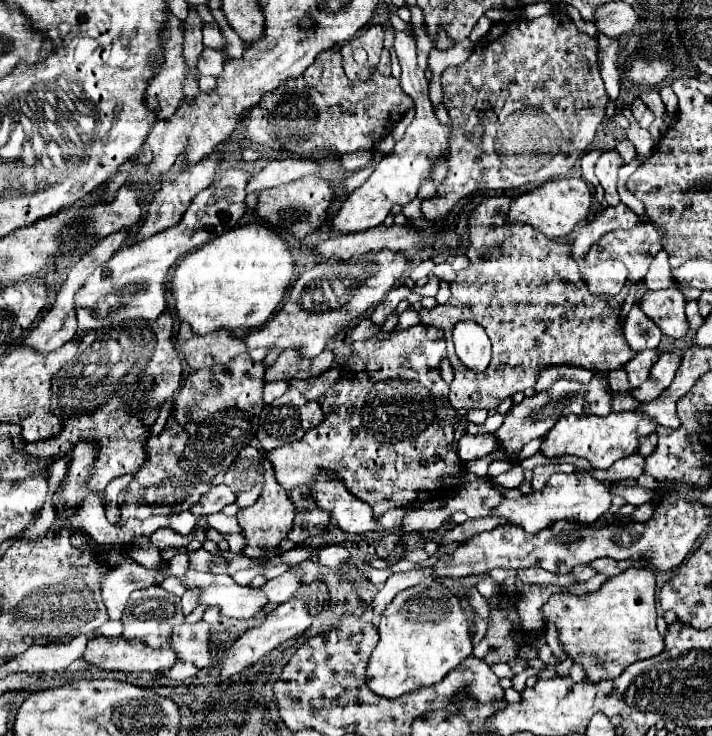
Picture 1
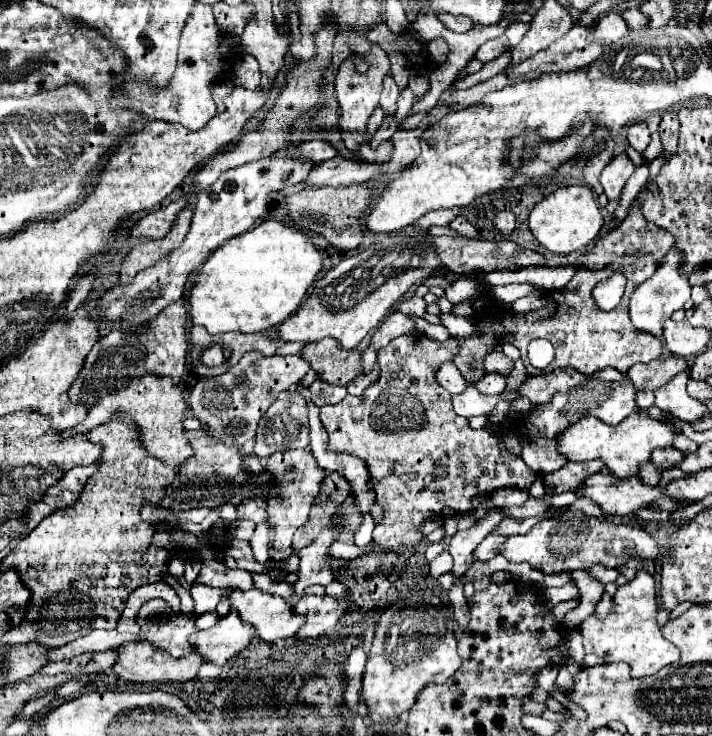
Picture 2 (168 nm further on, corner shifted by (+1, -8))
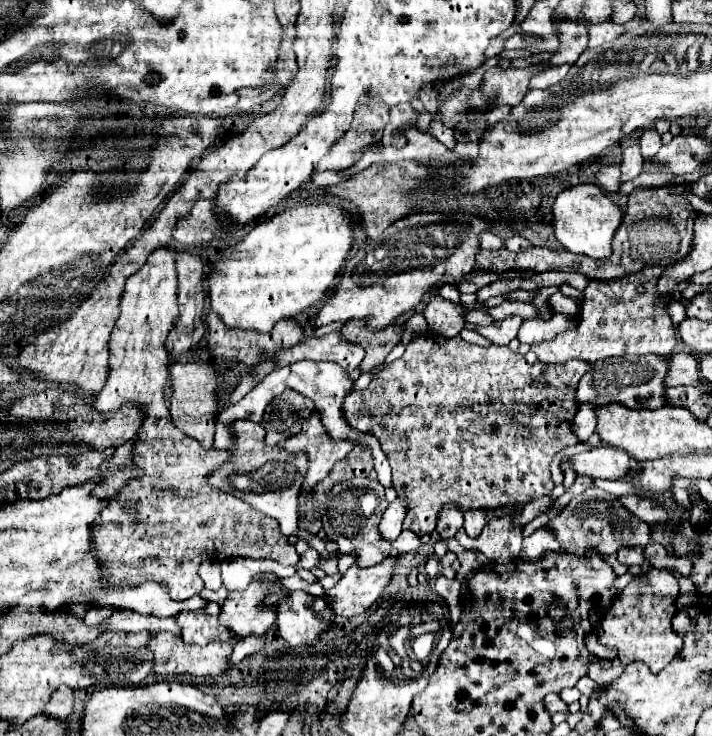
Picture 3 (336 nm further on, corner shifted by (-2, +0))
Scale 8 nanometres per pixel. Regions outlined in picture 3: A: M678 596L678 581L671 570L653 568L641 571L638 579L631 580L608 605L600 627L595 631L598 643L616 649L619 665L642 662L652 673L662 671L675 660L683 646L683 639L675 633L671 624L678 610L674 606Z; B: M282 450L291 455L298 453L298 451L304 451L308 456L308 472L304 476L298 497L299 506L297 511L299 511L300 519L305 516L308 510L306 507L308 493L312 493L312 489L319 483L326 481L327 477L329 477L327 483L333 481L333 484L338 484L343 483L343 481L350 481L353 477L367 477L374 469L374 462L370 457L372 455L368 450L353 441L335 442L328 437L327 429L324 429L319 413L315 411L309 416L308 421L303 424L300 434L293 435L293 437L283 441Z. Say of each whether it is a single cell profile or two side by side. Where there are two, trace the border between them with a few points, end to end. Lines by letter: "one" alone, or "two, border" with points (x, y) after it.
A: one
B: two, border (355, 444), (347, 454), (333, 465), (327, 476)

